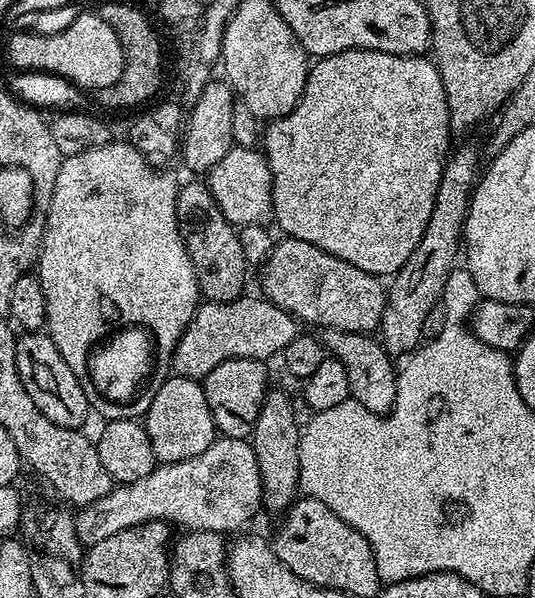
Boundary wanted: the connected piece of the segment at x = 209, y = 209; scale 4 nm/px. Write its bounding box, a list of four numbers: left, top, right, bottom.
[176,182,250,303]

